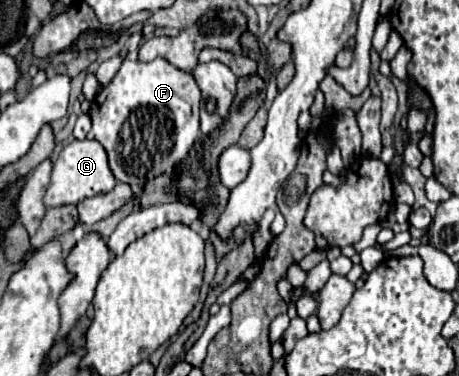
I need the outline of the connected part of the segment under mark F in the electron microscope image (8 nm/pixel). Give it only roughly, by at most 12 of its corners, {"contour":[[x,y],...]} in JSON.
{"contour":[[125,59],[87,139],[117,181],[171,175],[202,138],[193,73]]}

